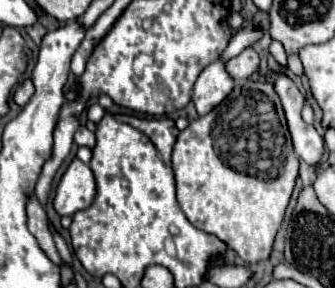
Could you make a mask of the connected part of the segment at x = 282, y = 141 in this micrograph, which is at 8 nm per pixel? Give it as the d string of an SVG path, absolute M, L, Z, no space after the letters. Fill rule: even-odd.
M254 80L236 82L234 92L222 104L218 104L210 114L192 120L190 126L180 132L172 152L172 168L176 176L178 204L196 228L218 236L248 264L270 258L276 232L284 220L284 212L298 176L298 158L292 148L280 98L272 84ZM250 170L256 170L260 176L280 174L276 178L262 180L258 176L250 176Z

